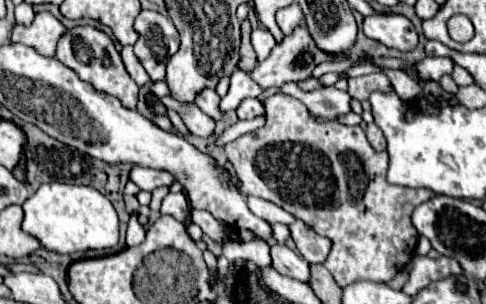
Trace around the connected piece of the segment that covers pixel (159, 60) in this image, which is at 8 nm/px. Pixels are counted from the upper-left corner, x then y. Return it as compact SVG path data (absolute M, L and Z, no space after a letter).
M141 11L135 19L139 41L135 43L135 55L149 73L151 81L165 79L165 63L179 49L179 33L169 17L155 11Z

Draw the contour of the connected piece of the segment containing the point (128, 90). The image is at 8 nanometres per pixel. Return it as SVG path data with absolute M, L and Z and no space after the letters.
M77 25L77 27L67 29L63 33L63 39L59 39L59 43L57 43L57 55L55 57L61 63L65 63L67 67L75 69L79 73L79 77L83 81L89 81L97 91L105 91L105 93L117 97L123 103L123 107L127 107L127 109L137 107L139 87L135 85L131 75L127 75L127 69L123 67L121 55L115 49L115 41L111 35L99 31L91 25Z

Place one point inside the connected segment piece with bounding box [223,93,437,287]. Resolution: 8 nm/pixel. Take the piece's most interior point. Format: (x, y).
(326, 174)

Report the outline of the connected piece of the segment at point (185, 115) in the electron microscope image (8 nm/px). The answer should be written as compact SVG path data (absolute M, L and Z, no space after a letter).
M170 96L159 98L159 101L167 108L172 108L183 119L185 127L197 135L197 137L211 137L213 135L213 129L215 129L215 121L205 115L195 103L179 103Z

